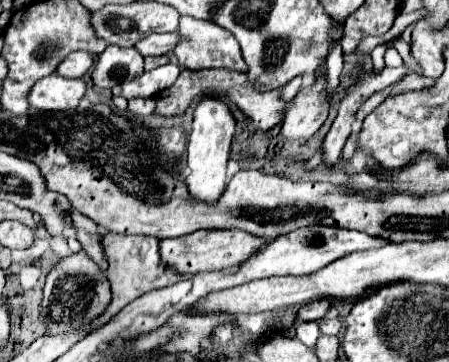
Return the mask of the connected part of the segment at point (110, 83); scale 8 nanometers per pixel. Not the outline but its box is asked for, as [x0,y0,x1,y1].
[93,45,143,89]

